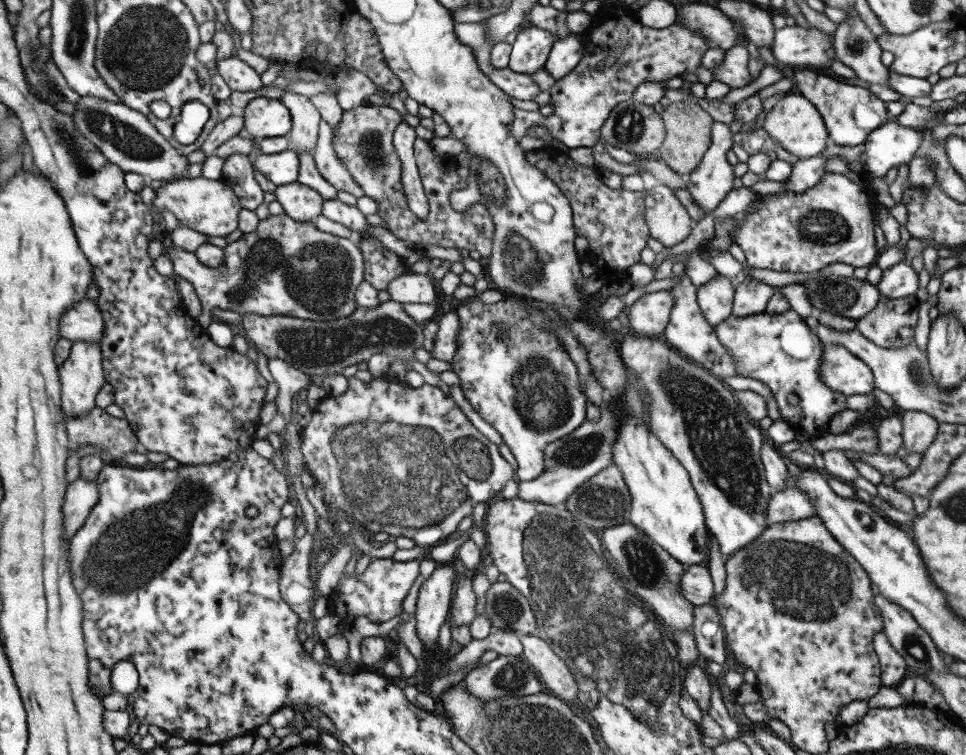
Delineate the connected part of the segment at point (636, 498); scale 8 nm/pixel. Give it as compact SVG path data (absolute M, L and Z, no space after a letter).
M616 406L617 413L617 439L613 444L613 464L619 468L619 471L622 473L623 482L626 483L628 492L631 496L631 509L630 509L630 518L629 522L632 523L640 532L646 534L650 538L654 539L654 542L657 542L662 548L670 554L671 558L674 558L677 562L680 562L684 566L694 566L694 564L704 565L708 562L710 558L709 546L708 546L708 537L710 536L710 531L707 529L707 526L704 522L704 511L699 501L697 492L692 486L689 472L682 466L681 462L678 462L678 459L660 442L660 439L645 425L643 420L640 420L638 417L635 417L632 413L628 413L628 406L626 406L626 413L624 411L618 411L618 406Z

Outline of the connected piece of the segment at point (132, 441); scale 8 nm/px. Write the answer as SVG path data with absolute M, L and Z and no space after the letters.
M94 407L79 417L65 418L71 446L99 446L114 460L136 451L137 438L126 419L112 417L105 409Z

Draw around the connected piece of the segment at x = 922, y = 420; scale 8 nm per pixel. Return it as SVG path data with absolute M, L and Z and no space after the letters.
M907 410L902 414L903 446L911 453L922 452L936 438L939 422L932 415L919 410Z

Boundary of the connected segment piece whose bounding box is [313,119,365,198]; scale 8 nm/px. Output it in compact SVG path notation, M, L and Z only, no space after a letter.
M323 119L320 120L318 141L313 152L313 158L319 173L337 190L349 192L357 196L357 198L364 196L362 187L353 179L348 169L336 157L332 140L333 128Z

